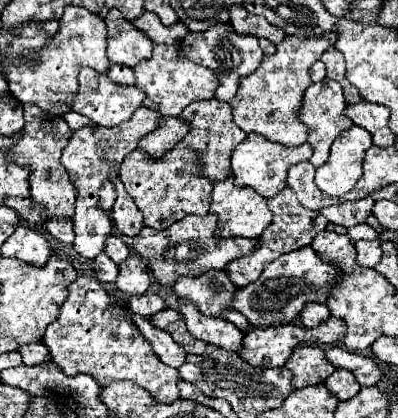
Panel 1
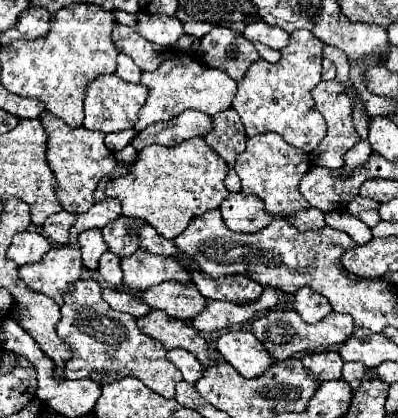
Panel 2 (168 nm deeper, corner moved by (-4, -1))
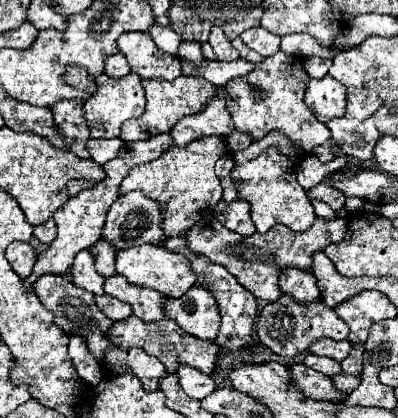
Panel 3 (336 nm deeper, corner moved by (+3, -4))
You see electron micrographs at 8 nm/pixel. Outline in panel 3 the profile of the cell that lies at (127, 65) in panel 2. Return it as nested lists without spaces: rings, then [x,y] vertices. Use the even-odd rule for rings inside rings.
[[[117,52],[117,54],[113,54],[113,56],[107,58],[107,62],[105,62],[105,74],[107,76],[123,78],[129,72],[131,72],[131,68],[129,68],[129,64],[127,64],[127,60],[125,60],[125,56],[121,52]]]

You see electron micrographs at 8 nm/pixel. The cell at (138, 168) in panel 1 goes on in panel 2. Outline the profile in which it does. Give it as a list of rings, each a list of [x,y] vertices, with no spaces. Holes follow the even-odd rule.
[[[202,137],[188,139],[176,147],[150,145],[138,153],[128,175],[108,183],[106,195],[120,199],[122,215],[140,217],[166,239],[174,239],[194,217],[220,207],[228,197],[230,191],[224,187],[226,171],[226,161],[212,151]]]

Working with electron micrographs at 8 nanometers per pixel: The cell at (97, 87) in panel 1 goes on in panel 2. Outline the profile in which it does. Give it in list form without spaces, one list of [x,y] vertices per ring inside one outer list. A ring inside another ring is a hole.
[[[100,75],[92,83],[88,83],[88,89],[86,89],[84,127],[90,131],[102,131],[102,133],[132,129],[146,97],[148,97],[148,89],[144,85],[134,85],[134,83],[122,81],[116,75]]]

